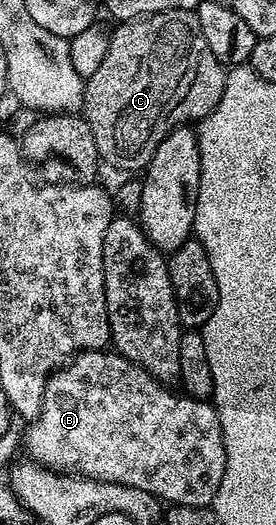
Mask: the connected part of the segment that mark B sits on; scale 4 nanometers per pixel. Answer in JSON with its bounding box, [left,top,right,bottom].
[24,349,226,509]

